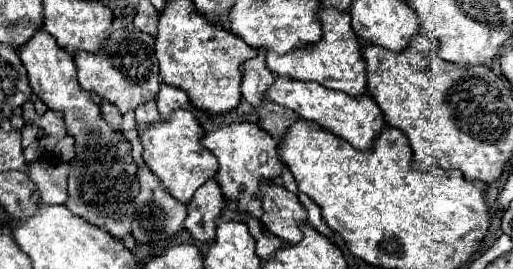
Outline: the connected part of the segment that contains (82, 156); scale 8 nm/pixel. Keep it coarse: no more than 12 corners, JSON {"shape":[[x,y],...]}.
{"shape":[[42,26],[18,50],[62,110],[76,156],[66,206],[118,240],[138,194],[130,146]]}

